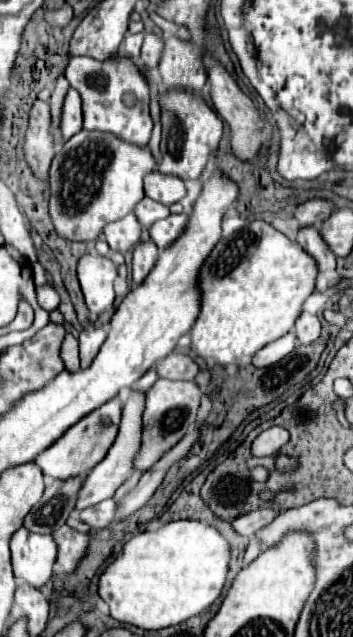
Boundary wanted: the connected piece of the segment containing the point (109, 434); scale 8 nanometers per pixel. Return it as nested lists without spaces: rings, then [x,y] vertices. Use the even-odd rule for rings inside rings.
[[[114,396],[114,400],[102,404],[102,408],[96,408],[94,412],[78,420],[78,424],[70,426],[58,440],[54,440],[54,444],[50,444],[50,448],[46,448],[46,452],[36,456],[36,464],[42,468],[44,476],[60,480],[66,480],[70,476],[86,476],[106,456],[108,448],[112,446],[120,426],[120,410],[122,400],[120,396]]]

